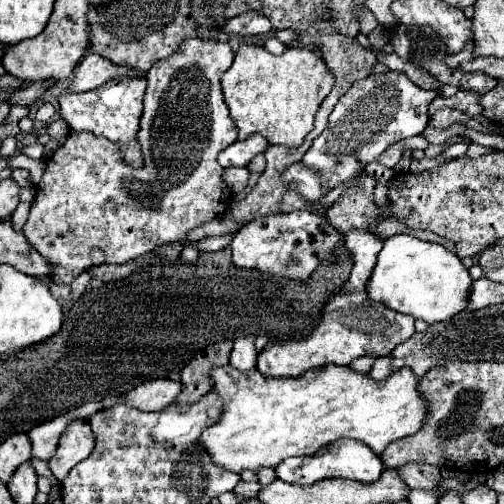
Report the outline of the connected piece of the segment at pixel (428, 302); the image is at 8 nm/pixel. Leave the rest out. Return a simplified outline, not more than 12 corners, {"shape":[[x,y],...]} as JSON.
{"shape":[[384,241],[370,299],[426,323],[468,305],[472,277],[444,245]]}

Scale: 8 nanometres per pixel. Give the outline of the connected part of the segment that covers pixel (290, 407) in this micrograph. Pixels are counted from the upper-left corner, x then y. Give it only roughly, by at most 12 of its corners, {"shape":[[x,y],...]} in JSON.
{"shape":[[410,369],[298,379],[210,371],[198,443],[234,473],[346,437],[380,455],[420,431]]}

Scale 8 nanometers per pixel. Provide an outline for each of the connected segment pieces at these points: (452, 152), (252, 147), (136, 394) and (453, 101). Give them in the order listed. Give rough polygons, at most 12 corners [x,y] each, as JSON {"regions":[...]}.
{"regions":[[[462,137],[446,147],[446,157],[464,157],[471,141]],[[262,135],[236,141],[218,155],[222,167],[248,167],[268,141]],[[152,379],[126,395],[104,397],[102,409],[130,403],[162,411],[176,401],[180,381]],[[462,91],[448,99],[437,97],[430,116],[445,107],[466,112],[472,119],[482,114],[478,93]]]}

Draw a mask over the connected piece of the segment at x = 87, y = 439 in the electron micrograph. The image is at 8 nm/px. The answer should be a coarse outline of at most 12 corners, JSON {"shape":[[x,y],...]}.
{"shape":[[88,419],[64,429],[48,467],[58,481],[94,449]]}

